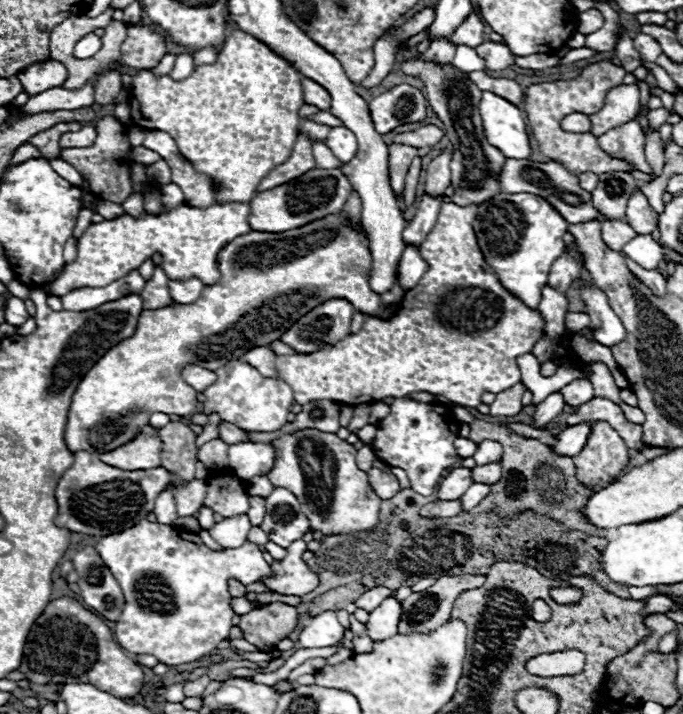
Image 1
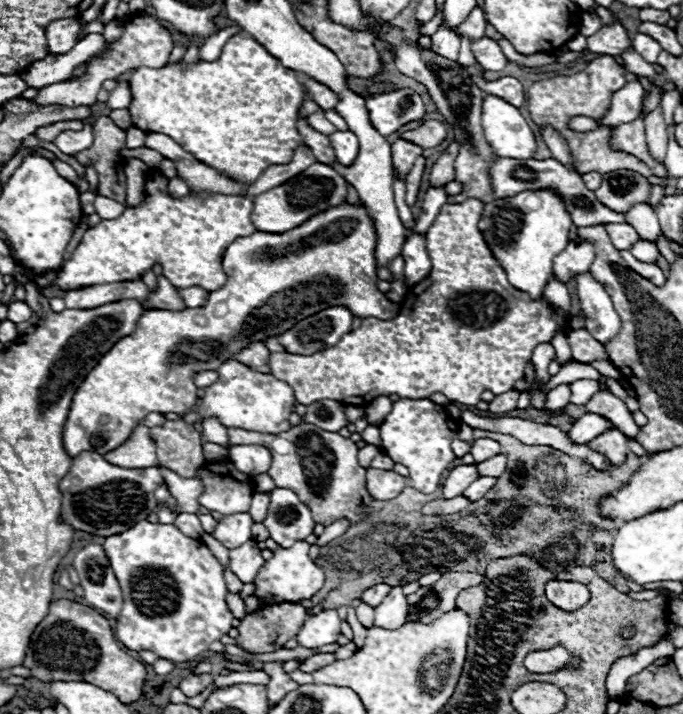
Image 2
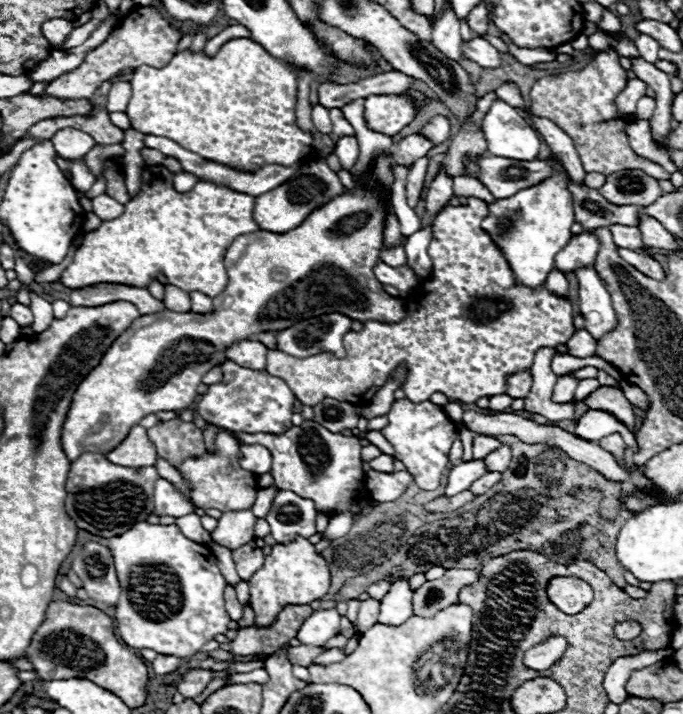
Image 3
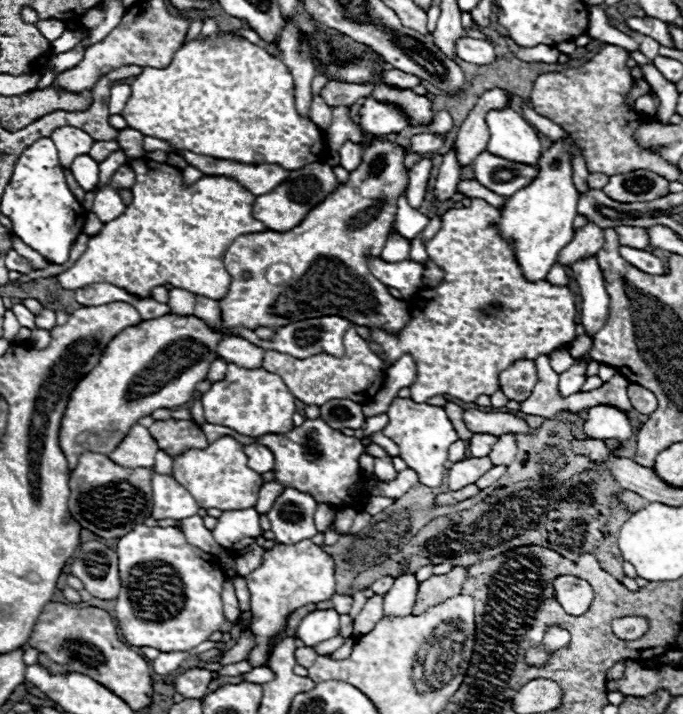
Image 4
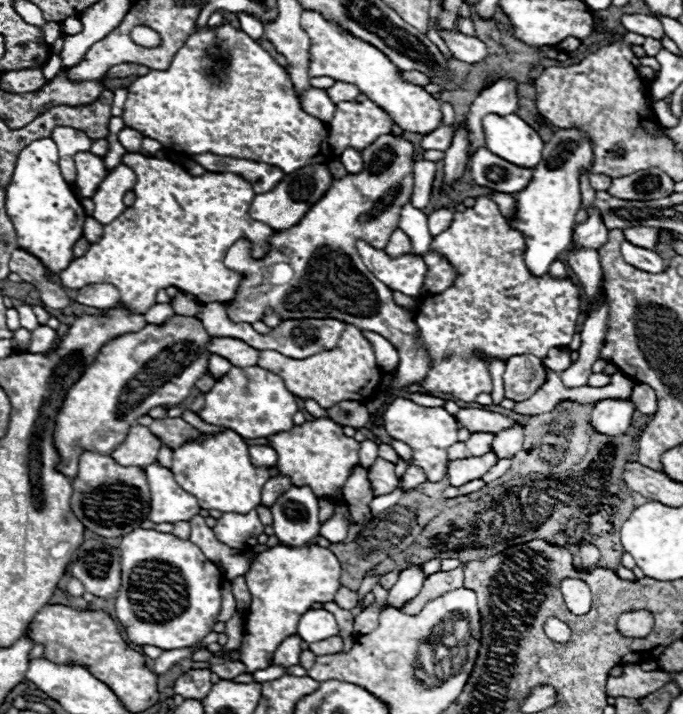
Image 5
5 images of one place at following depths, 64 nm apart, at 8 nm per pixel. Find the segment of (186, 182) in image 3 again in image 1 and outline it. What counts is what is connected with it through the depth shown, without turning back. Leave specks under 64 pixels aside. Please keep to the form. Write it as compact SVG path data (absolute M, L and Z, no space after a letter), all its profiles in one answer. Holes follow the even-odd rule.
M170 182L170 184L166 184L166 186L162 186L162 204L164 204L164 208L166 210L170 210L170 208L176 208L178 204L182 204L184 202L184 194L182 194L182 190L174 184L174 182Z

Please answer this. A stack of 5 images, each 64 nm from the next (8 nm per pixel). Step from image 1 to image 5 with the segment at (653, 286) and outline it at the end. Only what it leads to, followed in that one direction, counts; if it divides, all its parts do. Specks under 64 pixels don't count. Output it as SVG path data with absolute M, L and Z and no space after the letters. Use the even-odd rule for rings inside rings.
M624 240L620 246L620 252L622 252L624 260L634 268L640 268L644 272L662 272L664 270L664 260L652 250L638 248L638 246Z

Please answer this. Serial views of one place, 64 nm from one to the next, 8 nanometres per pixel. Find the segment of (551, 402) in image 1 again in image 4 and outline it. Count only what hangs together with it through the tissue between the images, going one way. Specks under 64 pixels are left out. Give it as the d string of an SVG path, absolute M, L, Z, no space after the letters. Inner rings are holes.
M576 364L568 372L560 374L560 384L558 384L560 396L570 396L572 392L578 392L586 380L584 372L586 372L586 364Z

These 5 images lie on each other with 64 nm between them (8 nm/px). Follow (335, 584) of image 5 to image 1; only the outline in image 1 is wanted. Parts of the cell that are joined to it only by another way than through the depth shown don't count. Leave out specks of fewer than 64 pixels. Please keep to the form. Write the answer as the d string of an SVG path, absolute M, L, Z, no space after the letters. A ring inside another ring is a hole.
M296 540L294 544L290 544L286 558L272 564L276 576L264 578L262 582L274 592L286 596L302 596L314 590L318 586L318 574L312 572L306 562L302 562L302 552L306 552L304 540Z

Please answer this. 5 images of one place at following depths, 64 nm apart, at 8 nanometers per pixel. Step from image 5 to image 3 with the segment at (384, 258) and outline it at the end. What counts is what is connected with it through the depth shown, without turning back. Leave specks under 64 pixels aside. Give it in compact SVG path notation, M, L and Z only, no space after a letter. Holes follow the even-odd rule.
M378 262L378 264L374 266L374 274L376 274L376 278L378 278L382 284L390 284L390 286L398 288L402 296L408 294L408 292L418 284L418 278L414 276L414 272L412 272L408 266L390 268L388 264Z

